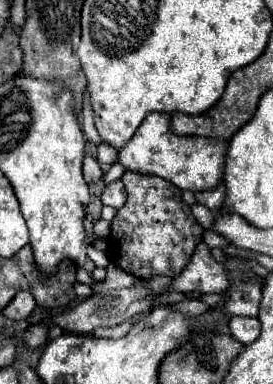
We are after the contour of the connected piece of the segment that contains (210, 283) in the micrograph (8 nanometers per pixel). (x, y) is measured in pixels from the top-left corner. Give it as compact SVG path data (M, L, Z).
M205 243L195 247L195 253L185 271L173 279L171 291L199 291L199 293L227 293L229 271L223 263L215 261Z

